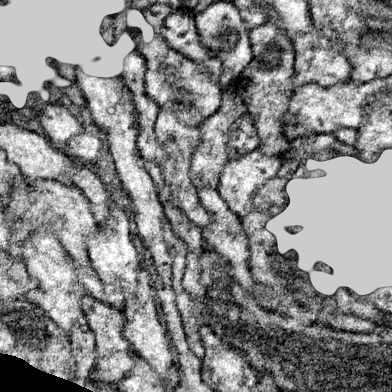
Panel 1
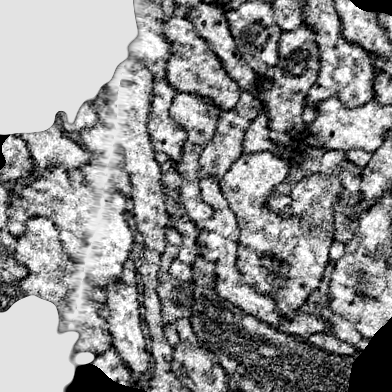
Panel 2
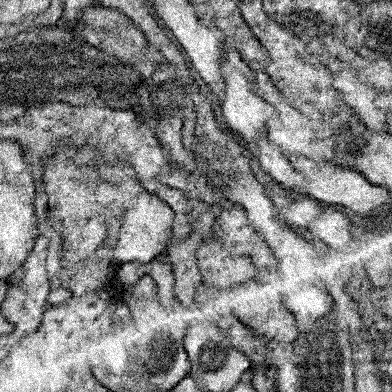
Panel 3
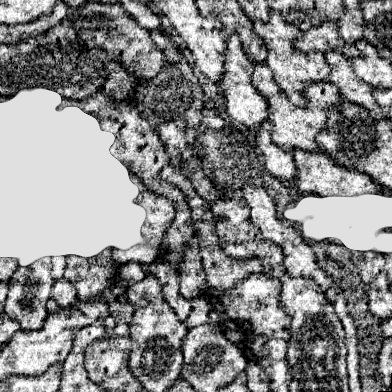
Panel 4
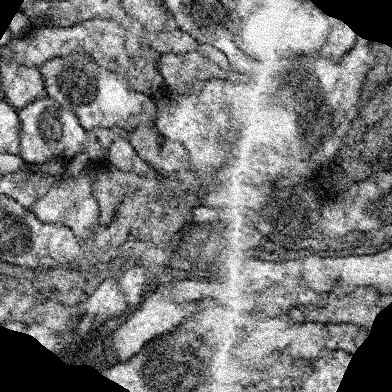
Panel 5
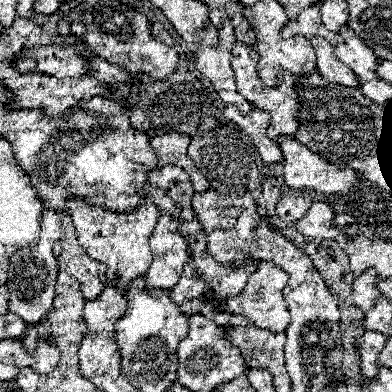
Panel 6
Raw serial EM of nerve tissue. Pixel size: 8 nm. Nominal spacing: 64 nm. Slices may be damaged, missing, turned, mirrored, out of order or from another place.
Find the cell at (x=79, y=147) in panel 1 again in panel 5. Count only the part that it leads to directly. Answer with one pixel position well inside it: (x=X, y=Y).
(x=132, y=282)

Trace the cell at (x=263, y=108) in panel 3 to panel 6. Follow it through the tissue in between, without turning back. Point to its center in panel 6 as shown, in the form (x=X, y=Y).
(x=214, y=60)

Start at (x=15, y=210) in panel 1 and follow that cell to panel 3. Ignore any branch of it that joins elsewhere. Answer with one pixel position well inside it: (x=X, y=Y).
(x=298, y=136)

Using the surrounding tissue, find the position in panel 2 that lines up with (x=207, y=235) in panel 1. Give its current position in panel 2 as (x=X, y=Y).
(x=201, y=229)

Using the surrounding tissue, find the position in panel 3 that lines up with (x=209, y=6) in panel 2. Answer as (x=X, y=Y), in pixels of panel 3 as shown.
(x=267, y=364)

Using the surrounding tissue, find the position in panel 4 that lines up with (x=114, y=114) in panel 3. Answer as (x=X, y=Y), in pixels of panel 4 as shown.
(x=118, y=112)

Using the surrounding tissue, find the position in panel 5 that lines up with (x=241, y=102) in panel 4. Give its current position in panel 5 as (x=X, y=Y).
(x=253, y=275)

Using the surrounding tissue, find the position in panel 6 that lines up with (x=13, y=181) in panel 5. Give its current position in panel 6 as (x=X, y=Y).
(x=270, y=364)

